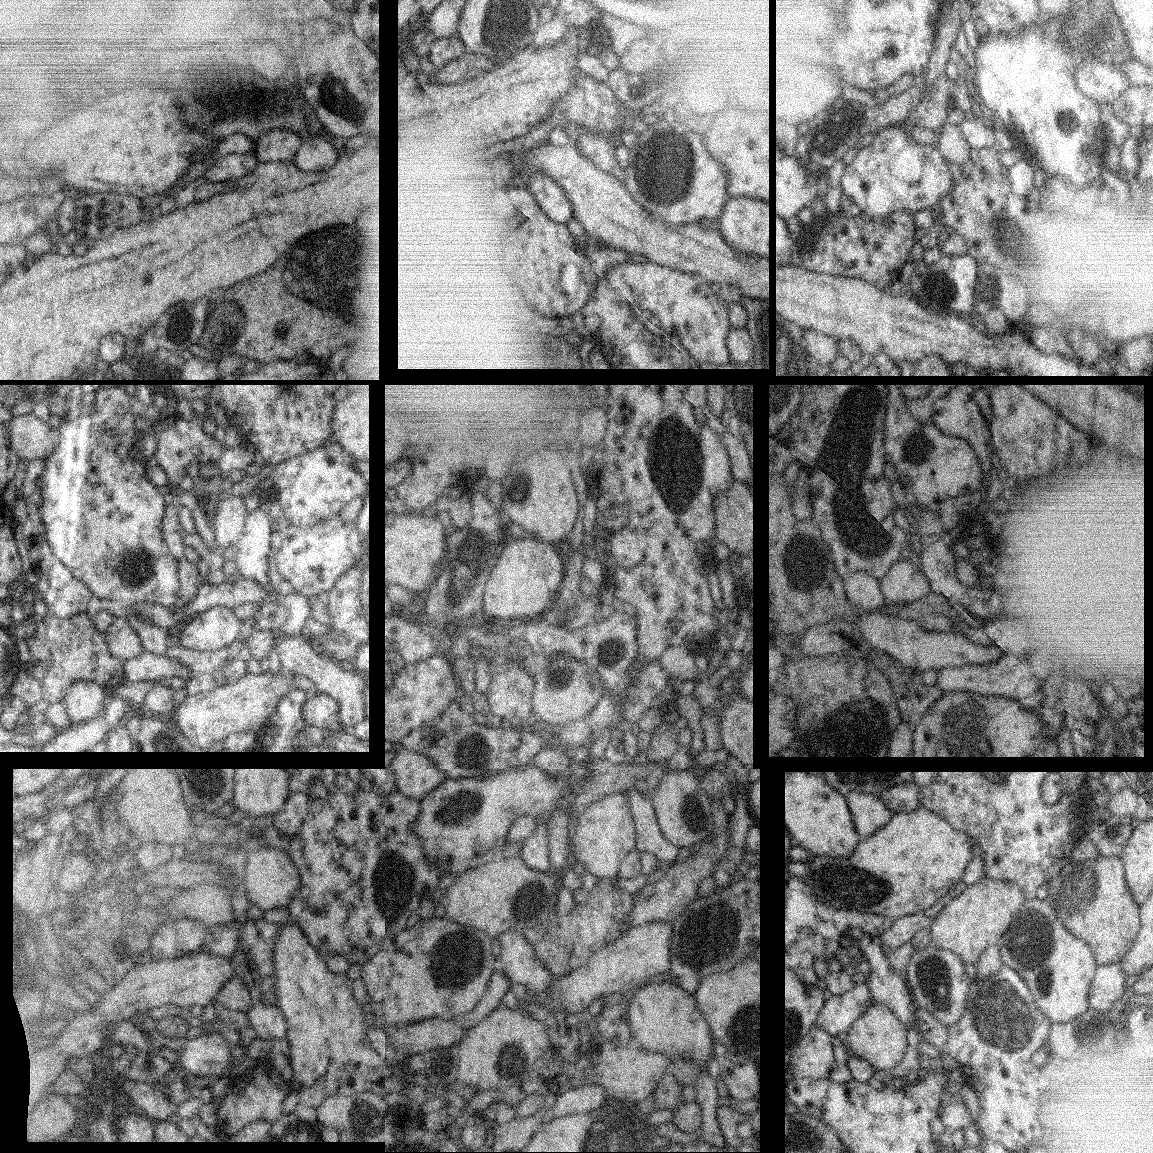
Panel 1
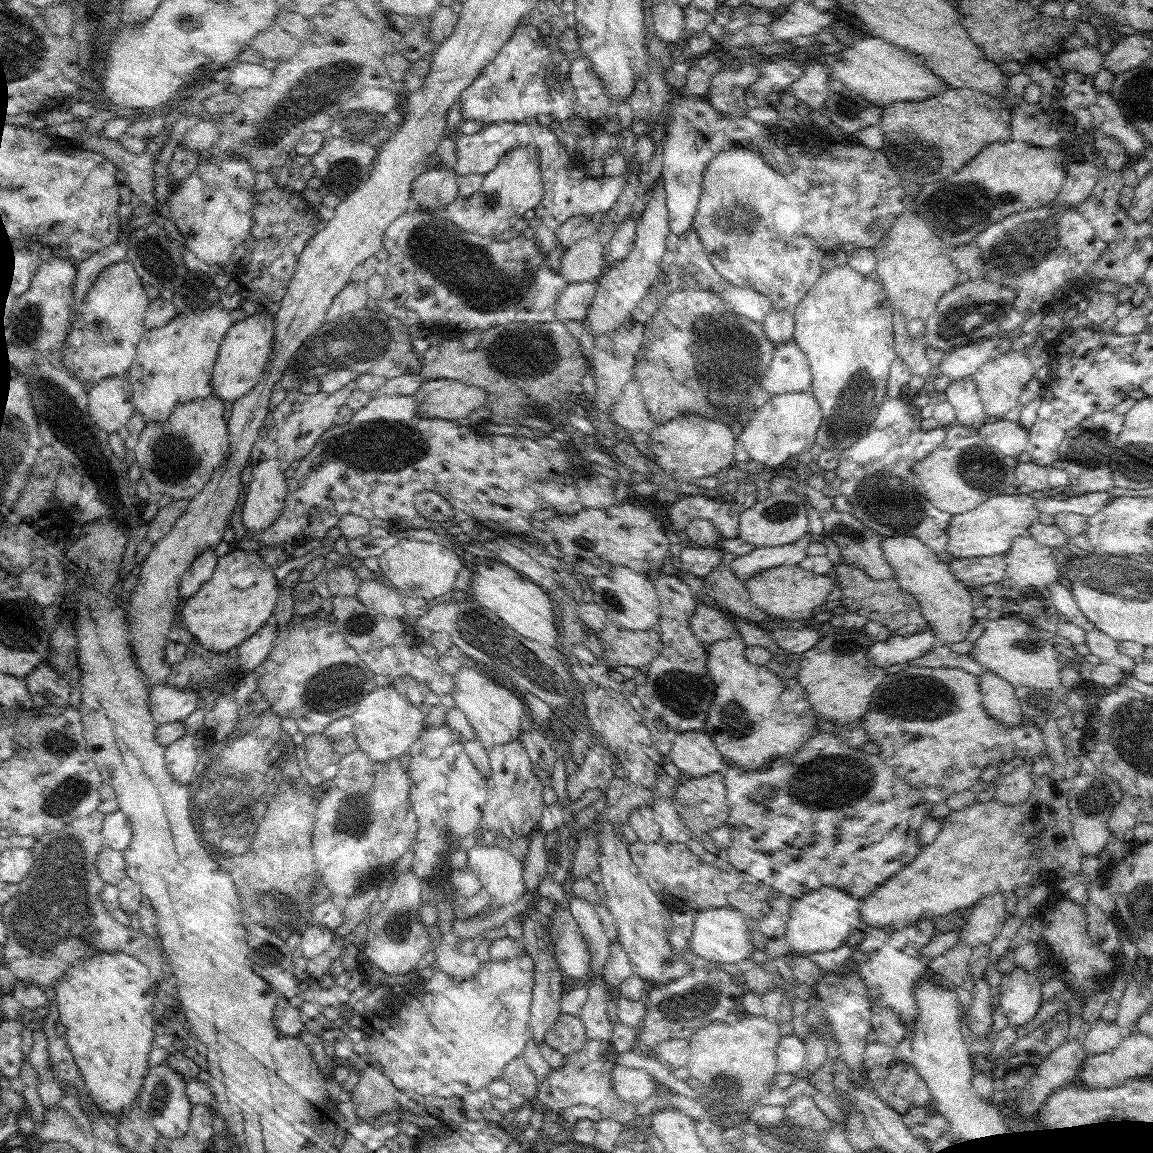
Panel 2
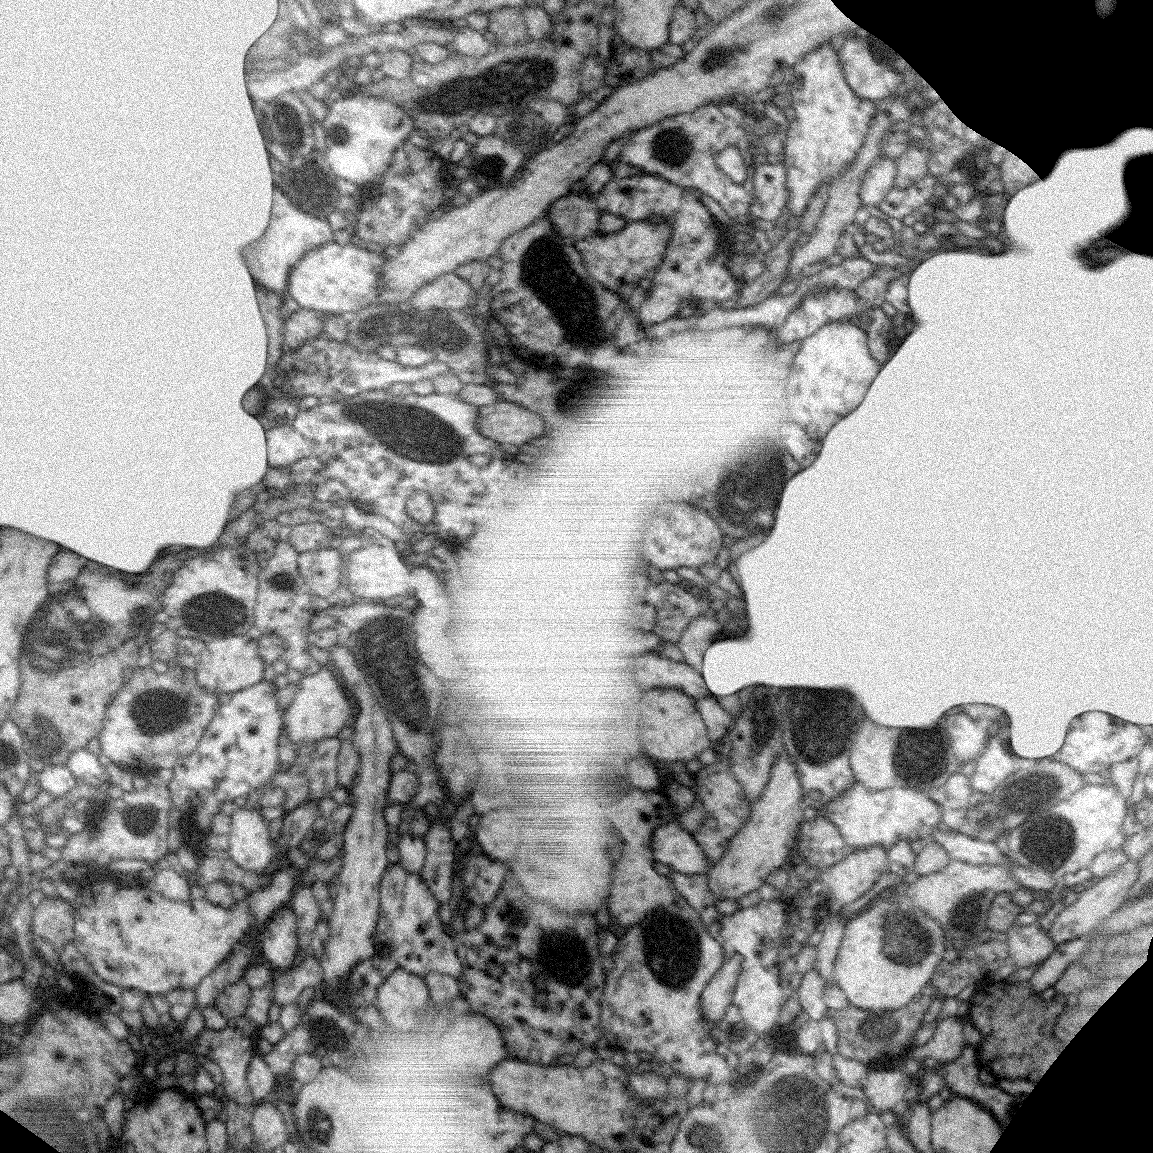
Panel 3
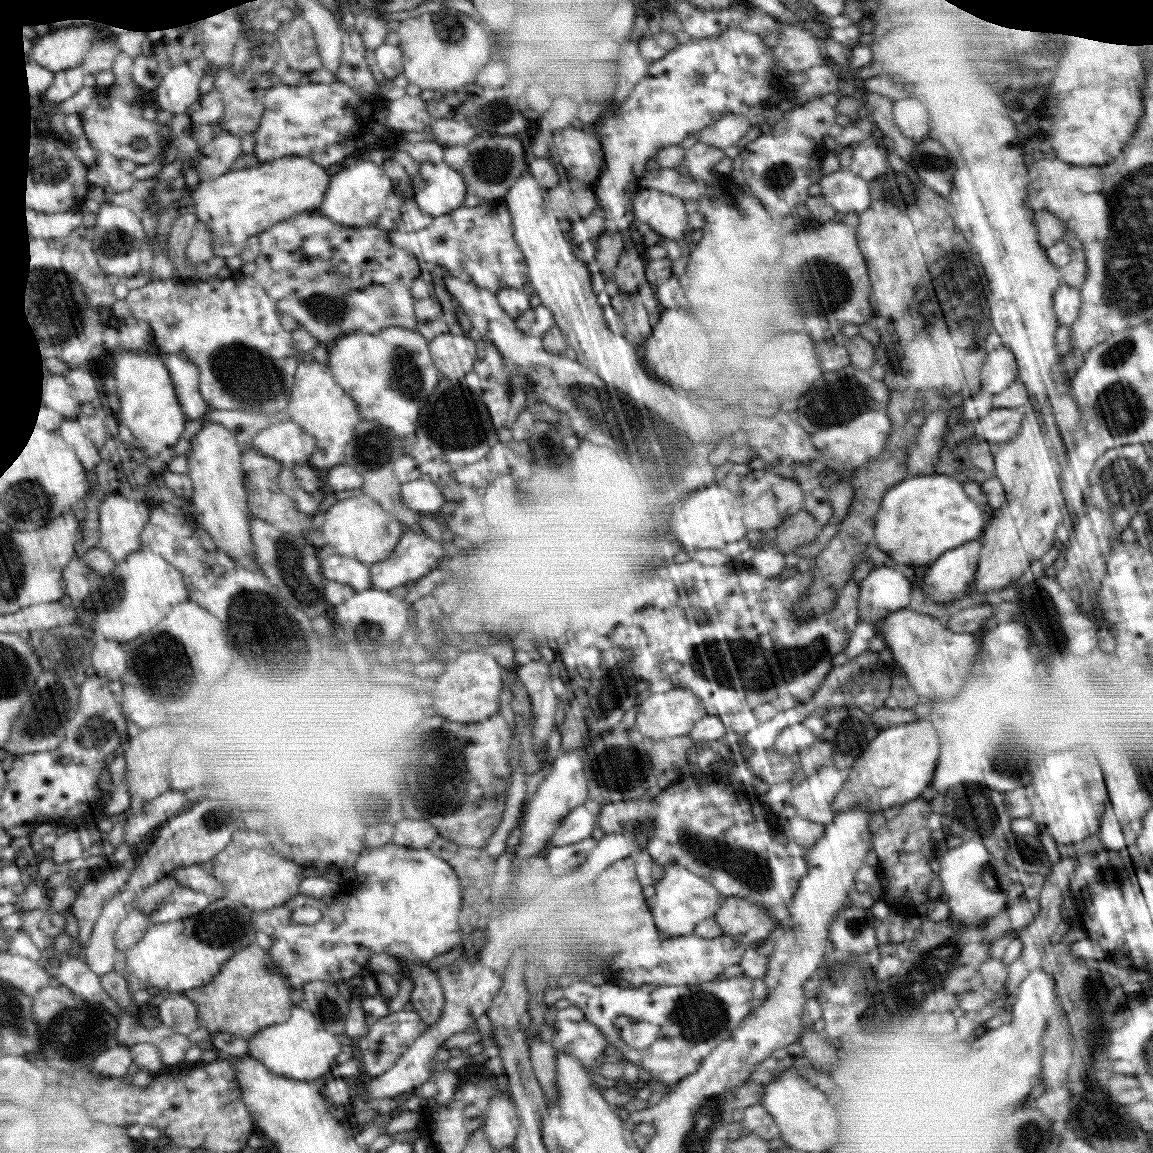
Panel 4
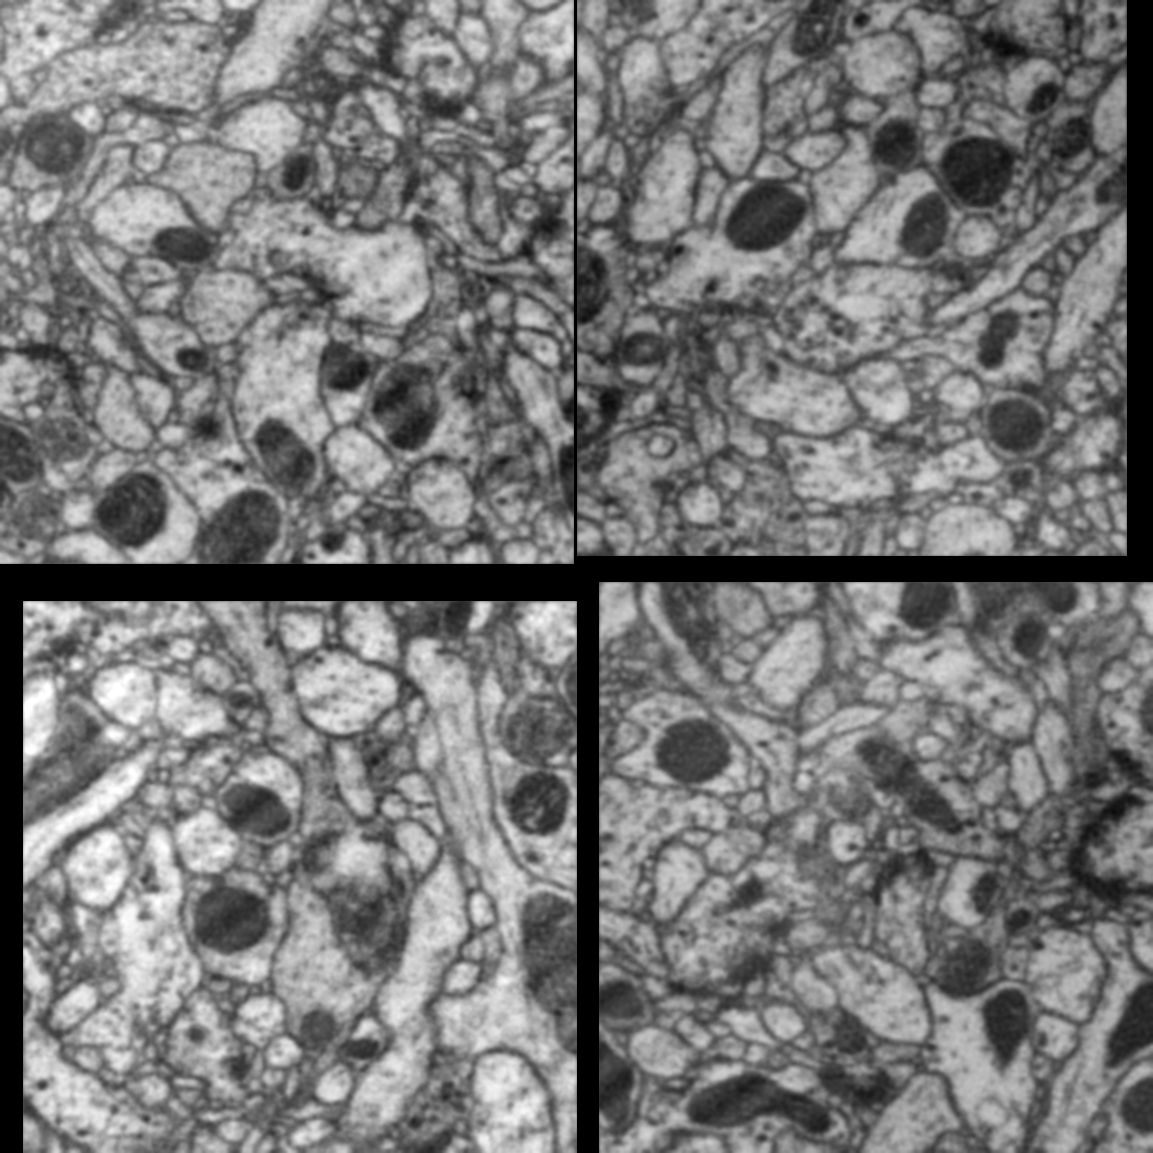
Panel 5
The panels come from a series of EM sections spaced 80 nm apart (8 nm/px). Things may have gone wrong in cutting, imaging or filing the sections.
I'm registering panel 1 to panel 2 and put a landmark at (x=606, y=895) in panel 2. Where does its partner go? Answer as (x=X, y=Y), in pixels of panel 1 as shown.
(x=256, y=669)

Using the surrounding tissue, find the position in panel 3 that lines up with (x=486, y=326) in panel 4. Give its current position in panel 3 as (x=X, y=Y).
(x=452, y=838)

